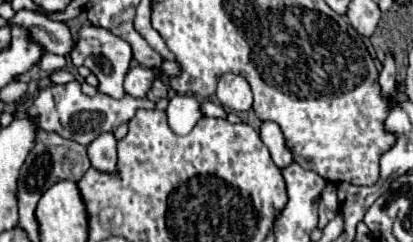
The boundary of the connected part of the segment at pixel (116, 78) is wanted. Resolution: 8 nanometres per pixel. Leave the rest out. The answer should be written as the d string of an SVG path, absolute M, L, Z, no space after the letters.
M83 27L79 31L79 39L75 49L71 51L71 59L73 63L83 63L85 67L91 69L91 73L99 79L99 91L113 97L113 99L121 99L125 95L123 89L123 79L129 71L131 65L131 47L129 43L125 43L123 39L115 37L111 31L101 29L101 27Z

